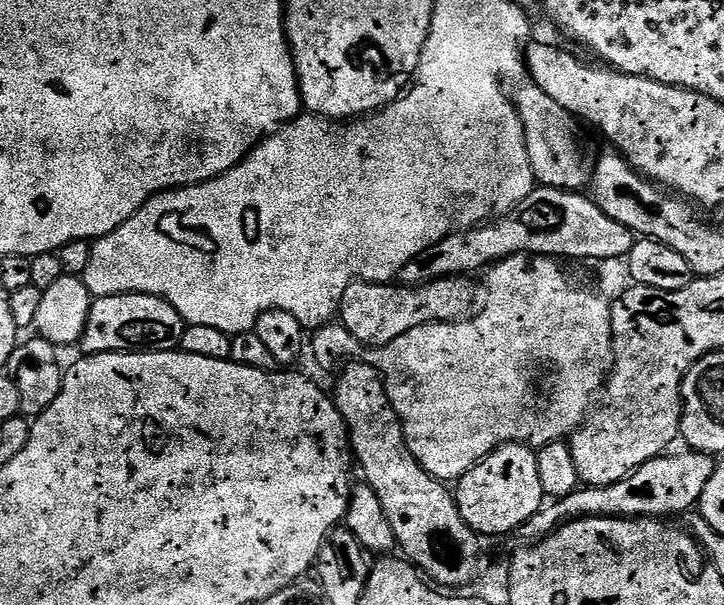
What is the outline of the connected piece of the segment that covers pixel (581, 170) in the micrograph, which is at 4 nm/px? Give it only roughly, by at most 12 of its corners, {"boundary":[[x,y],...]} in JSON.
{"boundary":[[531,82],[514,94],[536,179],[580,190],[578,121]]}

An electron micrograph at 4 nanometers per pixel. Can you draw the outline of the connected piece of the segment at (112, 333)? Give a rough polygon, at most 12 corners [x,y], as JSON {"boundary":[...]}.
{"boundary":[[141,292],[98,296],[78,348],[175,352],[178,310]]}

